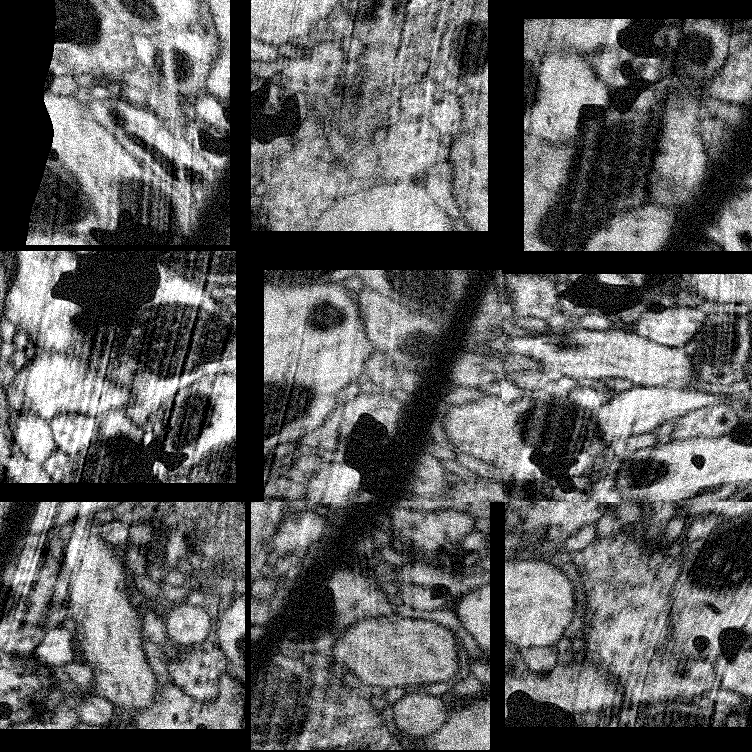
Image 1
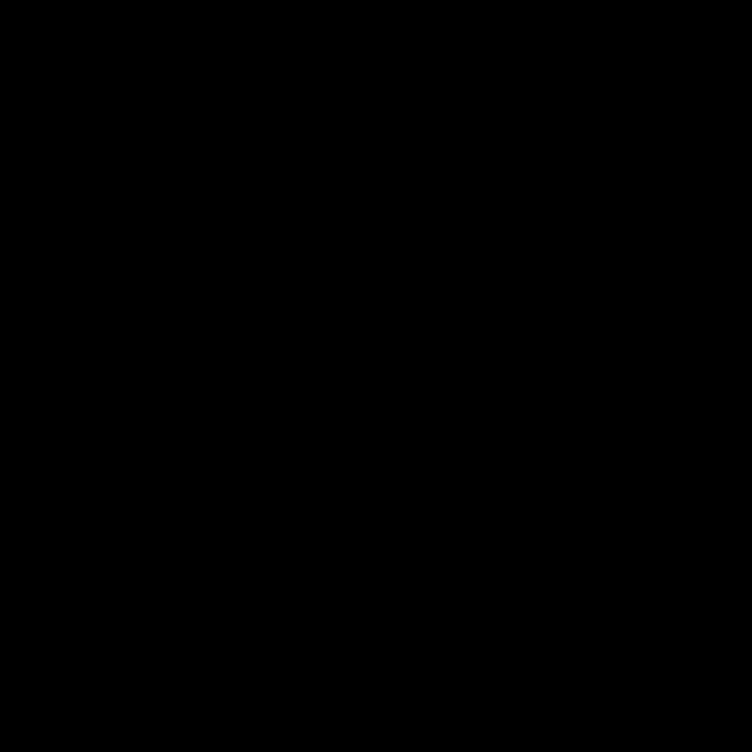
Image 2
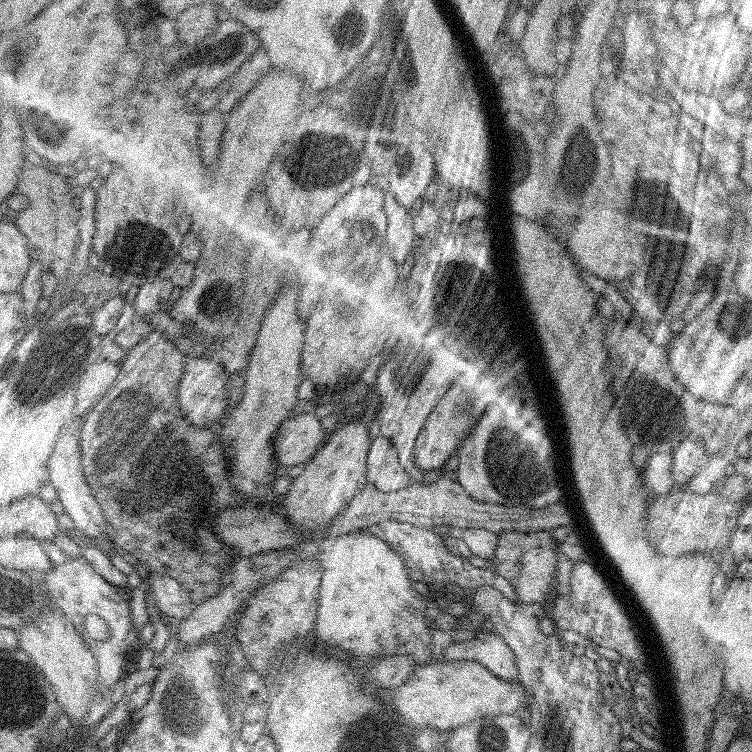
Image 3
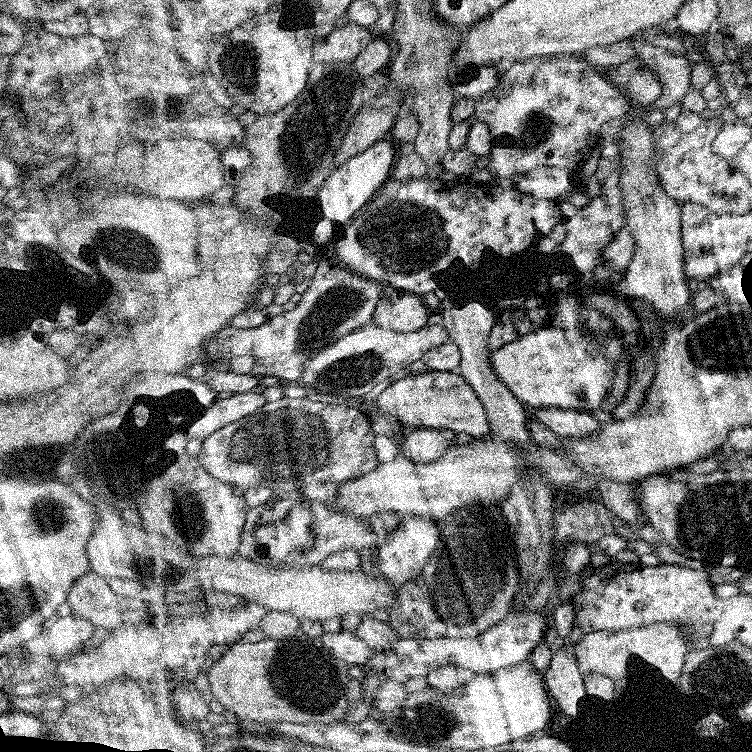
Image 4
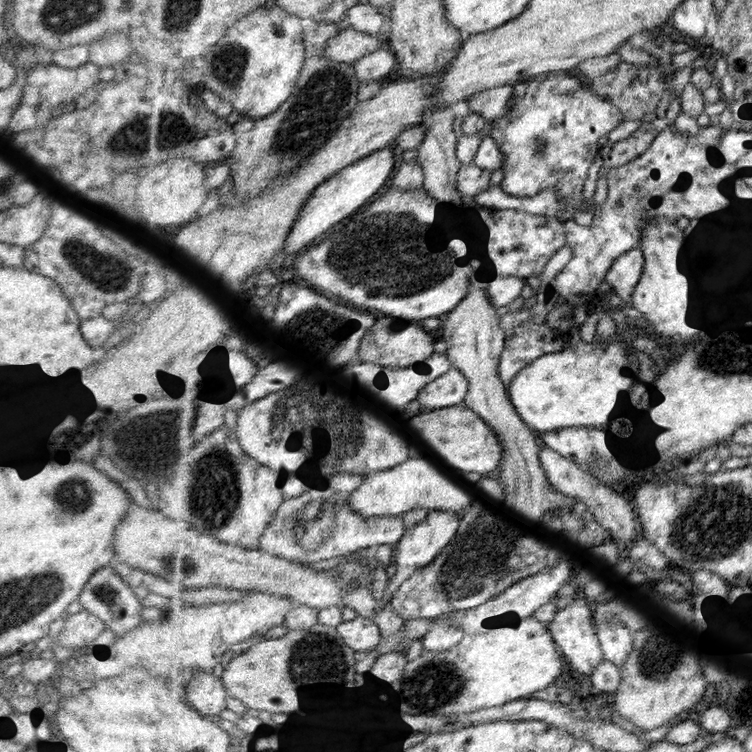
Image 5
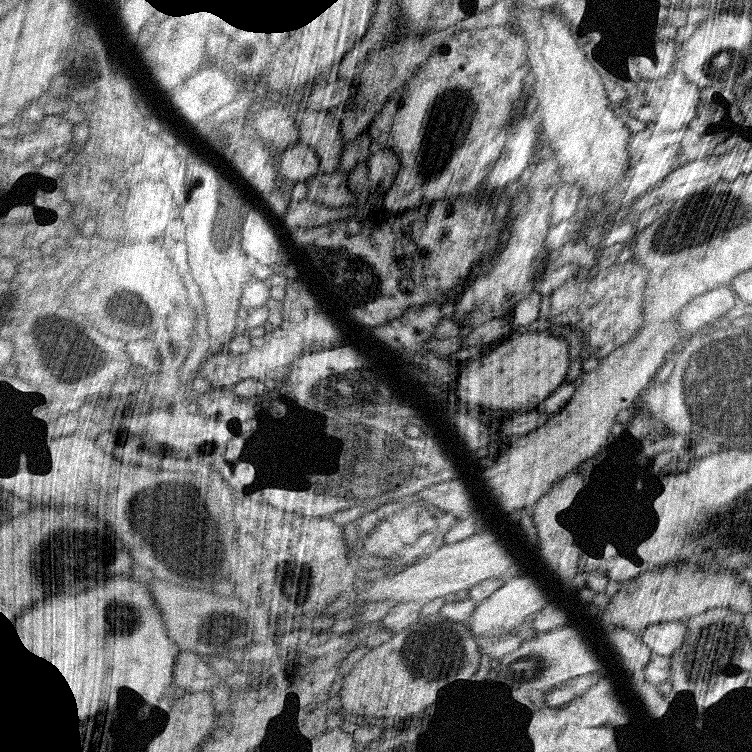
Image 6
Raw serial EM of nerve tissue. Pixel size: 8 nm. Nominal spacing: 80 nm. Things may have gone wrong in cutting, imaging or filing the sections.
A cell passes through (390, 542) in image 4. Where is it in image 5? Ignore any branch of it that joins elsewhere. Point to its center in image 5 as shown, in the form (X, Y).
(421, 546)

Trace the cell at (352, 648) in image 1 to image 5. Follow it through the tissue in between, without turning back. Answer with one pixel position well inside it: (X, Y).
(450, 438)

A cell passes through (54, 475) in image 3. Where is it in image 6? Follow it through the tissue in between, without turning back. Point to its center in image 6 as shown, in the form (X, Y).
(501, 614)

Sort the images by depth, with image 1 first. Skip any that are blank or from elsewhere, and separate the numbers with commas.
1, 6, 4, 5, 3

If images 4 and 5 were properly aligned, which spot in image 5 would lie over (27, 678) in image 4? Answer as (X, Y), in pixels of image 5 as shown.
(34, 678)

